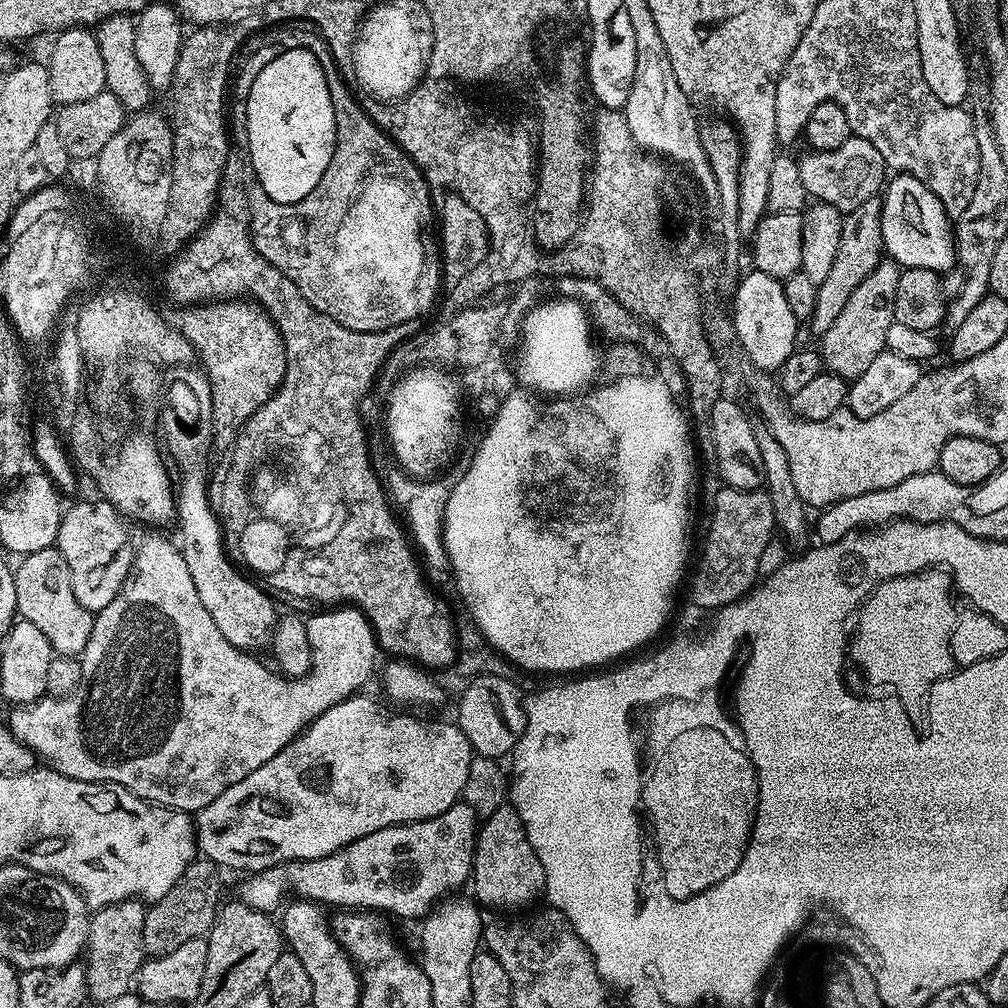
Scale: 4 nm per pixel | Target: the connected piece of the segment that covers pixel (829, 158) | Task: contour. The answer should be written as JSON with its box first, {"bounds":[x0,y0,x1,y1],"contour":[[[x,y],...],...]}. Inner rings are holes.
{"bounds":[800,136,886,214],"contour":[[[853,136],[846,142],[842,142],[842,146],[838,146],[834,150],[826,150],[818,152],[815,150],[807,153],[809,156],[800,156],[800,173],[802,174],[802,186],[806,186],[809,197],[813,201],[829,204],[834,206],[841,214],[847,214],[855,210],[858,206],[862,206],[862,202],[866,202],[871,196],[877,195],[883,189],[886,183],[886,161],[884,156],[876,149],[872,143],[861,136]]]}

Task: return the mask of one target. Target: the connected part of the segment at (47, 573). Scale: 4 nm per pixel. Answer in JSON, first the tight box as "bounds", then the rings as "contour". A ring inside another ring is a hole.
{"bounds":[12,546,94,657],"contour":[[[51,546],[46,549],[34,550],[19,562],[21,564],[15,565],[12,574],[19,619],[38,626],[38,630],[42,630],[42,634],[46,637],[46,642],[50,642],[55,655],[79,657],[86,650],[86,642],[90,642],[94,614],[90,610],[86,610],[86,606],[82,606],[82,602],[78,602],[78,597],[74,594],[74,581],[70,578],[70,566],[66,566],[66,558],[62,558],[60,551],[55,546]]]}

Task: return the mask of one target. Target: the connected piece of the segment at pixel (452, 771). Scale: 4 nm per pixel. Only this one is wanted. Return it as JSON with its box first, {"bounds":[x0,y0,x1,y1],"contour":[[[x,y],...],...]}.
{"bounds":[195,695,474,868],"contour":[[[364,695],[349,696],[323,712],[270,762],[222,790],[210,806],[195,813],[197,849],[217,866],[229,864],[232,868],[326,858],[374,830],[429,820],[453,808],[463,797],[474,759],[459,724],[399,716]]]}

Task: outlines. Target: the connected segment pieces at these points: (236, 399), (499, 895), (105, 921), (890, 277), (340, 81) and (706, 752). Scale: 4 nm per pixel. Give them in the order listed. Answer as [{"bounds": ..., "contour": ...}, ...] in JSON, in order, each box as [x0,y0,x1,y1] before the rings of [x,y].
[{"bounds":[174,298,286,450],"contour":[[[220,298],[215,302],[208,302],[208,310],[204,310],[206,314],[212,314],[212,320],[206,320],[210,324],[204,324],[206,326],[204,330],[212,332],[212,334],[192,336],[192,306],[181,307],[179,309],[180,317],[174,320],[174,324],[183,332],[185,338],[191,342],[192,347],[195,349],[195,355],[198,357],[199,363],[210,382],[213,445],[217,449],[220,447],[228,450],[235,445],[236,438],[243,430],[248,419],[280,388],[286,374],[286,346],[278,326],[255,300],[251,298],[245,298],[245,300],[224,299]]]},{"bounds":[470,802,545,912],"contour":[[[510,802],[499,803],[485,820],[477,833],[470,880],[476,902],[484,908],[488,906],[502,910],[498,912],[510,912],[523,909],[520,907],[539,897],[541,899],[545,893],[545,868],[526,838],[525,824],[515,805]]]},{"bounds":[86,899,146,1005],"contour":[[[139,899],[107,904],[91,913],[88,921],[86,967],[88,995],[97,1005],[126,994],[139,977],[140,966],[146,959],[142,942],[142,926],[145,922],[146,908]]]},{"bounds":[818,258,901,382],"contour":[[[884,258],[870,274],[866,274],[866,278],[862,278],[862,282],[858,282],[858,290],[854,290],[846,306],[842,306],[842,314],[834,318],[834,326],[830,326],[830,330],[819,337],[818,351],[827,371],[851,382],[870,367],[870,362],[874,362],[880,352],[885,351],[886,330],[890,330],[894,323],[894,290],[898,286],[901,271],[895,260]]]},{"bounds":[246,58,442,334],"contour":[[[331,58],[327,59],[323,65],[326,86],[330,90],[330,102],[334,106],[334,126],[336,127],[336,149],[330,158],[330,166],[326,166],[326,174],[322,174],[318,186],[314,186],[314,190],[310,190],[306,198],[293,204],[274,202],[268,197],[266,190],[262,190],[259,186],[252,186],[252,189],[249,187],[246,195],[250,213],[250,239],[255,255],[266,263],[273,264],[278,270],[282,270],[282,274],[286,274],[286,278],[290,278],[290,282],[294,282],[294,286],[302,290],[302,298],[306,298],[310,306],[322,310],[322,314],[334,318],[334,322],[338,322],[343,328],[379,334],[387,328],[396,328],[399,324],[408,324],[411,320],[418,319],[436,300],[436,283],[441,283],[442,276],[437,265],[436,268],[432,265],[432,260],[428,257],[428,244],[424,241],[424,235],[428,232],[428,223],[431,220],[433,223],[434,220],[434,201],[423,174],[408,157],[408,153],[404,152],[391,136],[372,120],[371,116],[365,112],[365,105],[352,97],[352,92],[348,89],[348,80],[341,75],[339,65]]]},{"bounds":[642,726,760,899],"contour":[[[706,726],[702,730],[690,730],[685,727],[684,731],[678,734],[678,738],[674,738],[674,742],[670,742],[670,746],[666,746],[664,751],[655,757],[656,760],[650,768],[650,775],[642,784],[644,808],[648,812],[656,853],[660,855],[660,872],[662,877],[664,876],[662,888],[674,899],[688,899],[692,895],[701,894],[704,890],[710,890],[710,886],[722,882],[722,878],[734,874],[738,862],[742,862],[744,851],[748,849],[748,840],[752,836],[752,824],[756,820],[756,807],[760,801],[760,787],[756,783],[756,777],[752,775],[752,768],[748,768],[747,759],[736,758],[732,755],[728,745],[723,742],[721,729],[716,726],[712,727]]]}]

